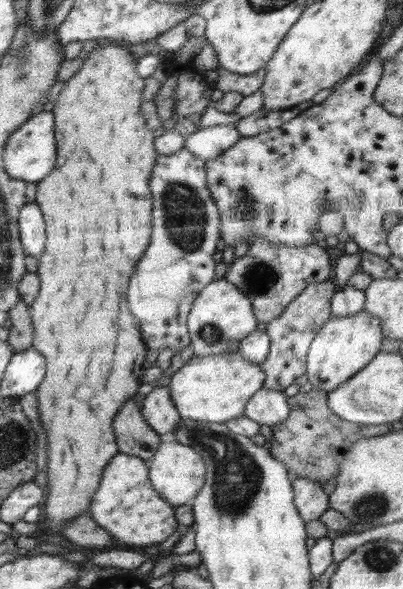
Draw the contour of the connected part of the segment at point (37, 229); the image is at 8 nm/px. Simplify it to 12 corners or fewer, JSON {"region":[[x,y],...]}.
{"region":[[30,202],[19,212],[19,236],[28,256],[44,254],[42,212]]}

